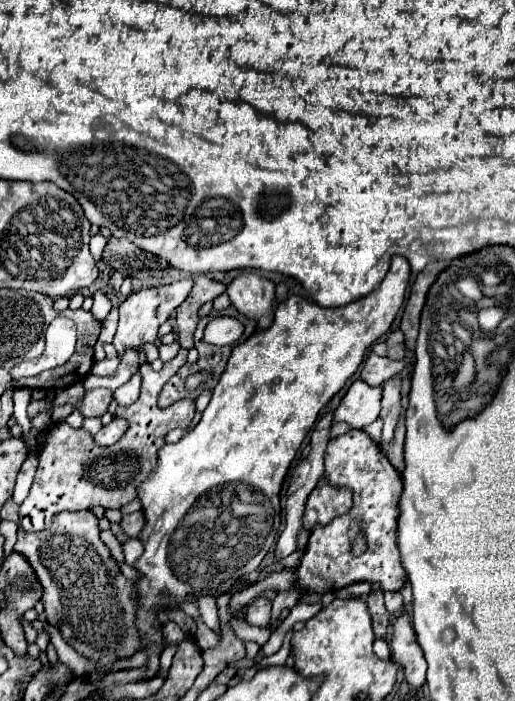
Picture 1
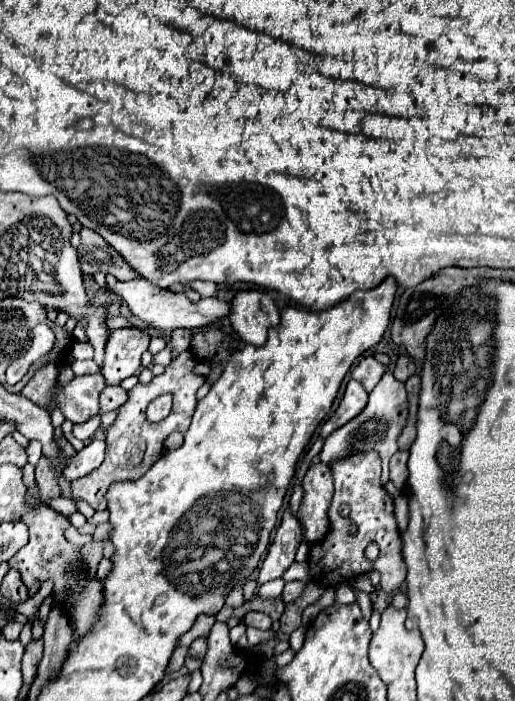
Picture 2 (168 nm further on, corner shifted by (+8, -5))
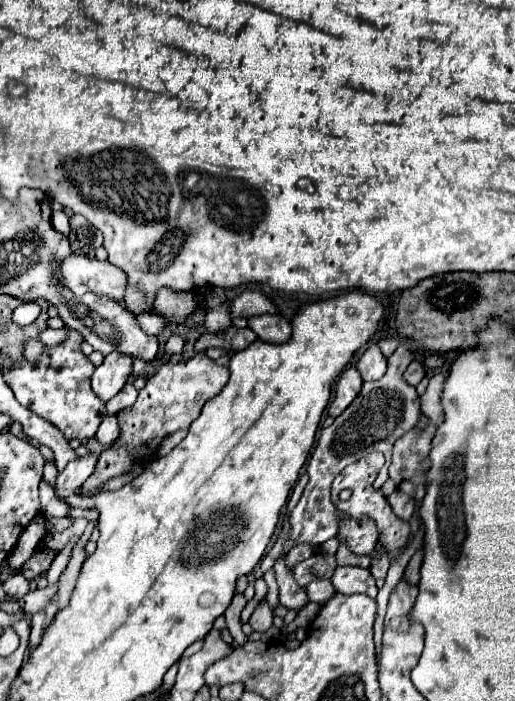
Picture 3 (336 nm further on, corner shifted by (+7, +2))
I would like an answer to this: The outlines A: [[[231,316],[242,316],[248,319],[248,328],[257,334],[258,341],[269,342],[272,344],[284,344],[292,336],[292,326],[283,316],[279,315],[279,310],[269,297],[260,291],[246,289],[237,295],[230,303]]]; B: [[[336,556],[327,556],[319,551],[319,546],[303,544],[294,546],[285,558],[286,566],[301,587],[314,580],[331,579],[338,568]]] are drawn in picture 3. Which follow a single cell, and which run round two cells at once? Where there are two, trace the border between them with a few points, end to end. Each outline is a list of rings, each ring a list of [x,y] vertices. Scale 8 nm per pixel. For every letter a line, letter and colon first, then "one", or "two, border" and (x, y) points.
A: two, border (278, 315), (262, 313), (260, 315), (252, 315), (248, 319)
B: two, border (319, 552), (315, 552), (303, 559), (292, 570)

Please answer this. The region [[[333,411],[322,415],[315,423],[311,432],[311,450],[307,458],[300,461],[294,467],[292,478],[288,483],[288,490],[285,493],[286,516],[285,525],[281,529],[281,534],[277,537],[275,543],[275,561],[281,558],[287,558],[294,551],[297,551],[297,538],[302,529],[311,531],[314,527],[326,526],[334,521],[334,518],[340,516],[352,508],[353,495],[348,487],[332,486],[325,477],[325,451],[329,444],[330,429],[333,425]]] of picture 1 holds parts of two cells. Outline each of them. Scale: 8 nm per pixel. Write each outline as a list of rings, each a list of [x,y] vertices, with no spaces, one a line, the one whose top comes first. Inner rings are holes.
[[[333,411],[322,415],[315,423],[315,427],[313,427],[313,431],[311,432],[311,450],[307,458],[300,461],[299,464],[294,467],[294,471],[292,473],[292,478],[290,478],[290,483],[288,483],[288,490],[285,493],[286,503],[286,516],[285,516],[285,525],[283,525],[281,529],[281,534],[277,537],[277,541],[275,543],[275,553],[274,559],[275,561],[281,560],[281,558],[287,558],[290,554],[293,554],[294,551],[297,551],[297,538],[302,529],[304,529],[303,518],[305,516],[305,506],[307,504],[307,500],[309,498],[309,494],[316,488],[318,482],[322,475],[325,475],[325,451],[329,444],[329,435],[330,429],[333,425]]]
[[[322,475],[318,485],[309,494],[303,518],[304,529],[326,526],[352,508],[353,495],[348,487],[332,486]]]

